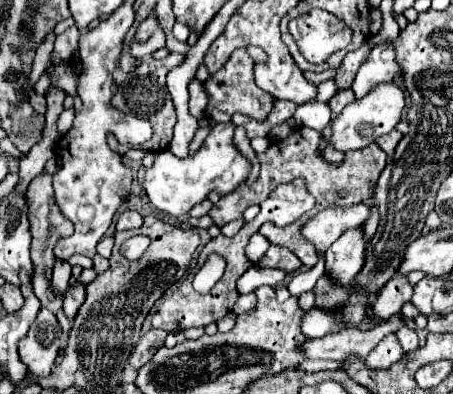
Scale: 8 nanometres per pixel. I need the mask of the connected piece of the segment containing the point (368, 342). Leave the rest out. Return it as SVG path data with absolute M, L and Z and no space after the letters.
M401 315L391 317L385 325L379 325L373 331L357 331L357 329L341 329L339 333L329 333L327 337L307 339L303 343L303 355L307 359L337 359L345 361L349 355L357 355L365 359L369 351L389 333L395 333L403 327Z

